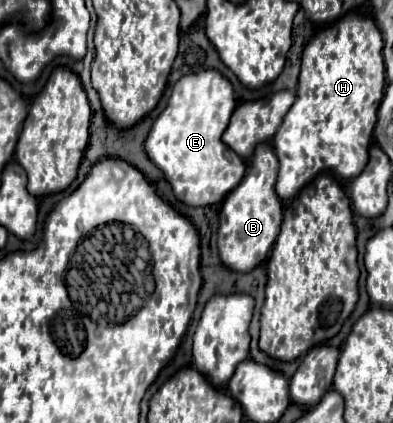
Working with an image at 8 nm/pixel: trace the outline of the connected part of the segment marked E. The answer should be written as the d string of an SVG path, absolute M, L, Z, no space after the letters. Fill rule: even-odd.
M202 71L184 75L172 91L168 107L154 121L144 151L148 159L164 173L176 199L190 207L206 207L222 203L228 191L236 189L236 183L246 173L246 163L220 141L228 127L232 111L236 107L234 91L228 79L218 71Z

